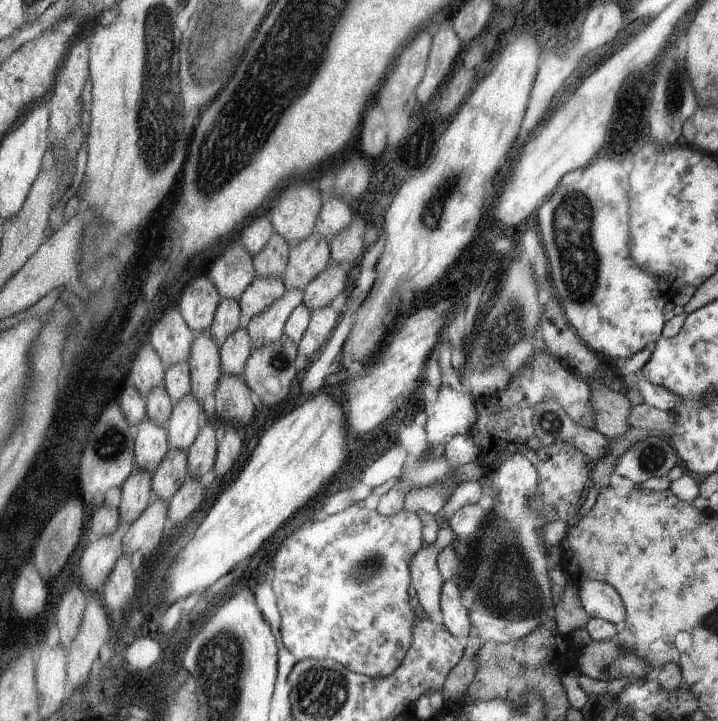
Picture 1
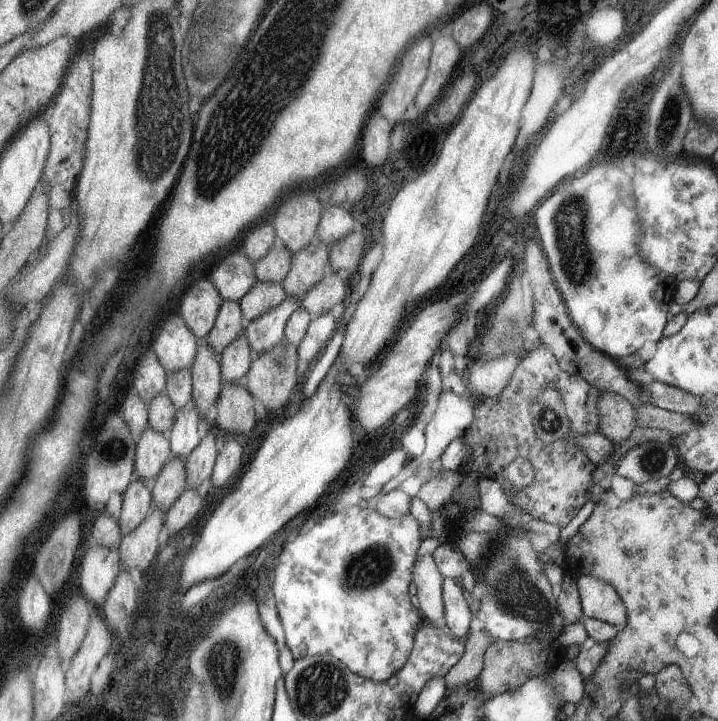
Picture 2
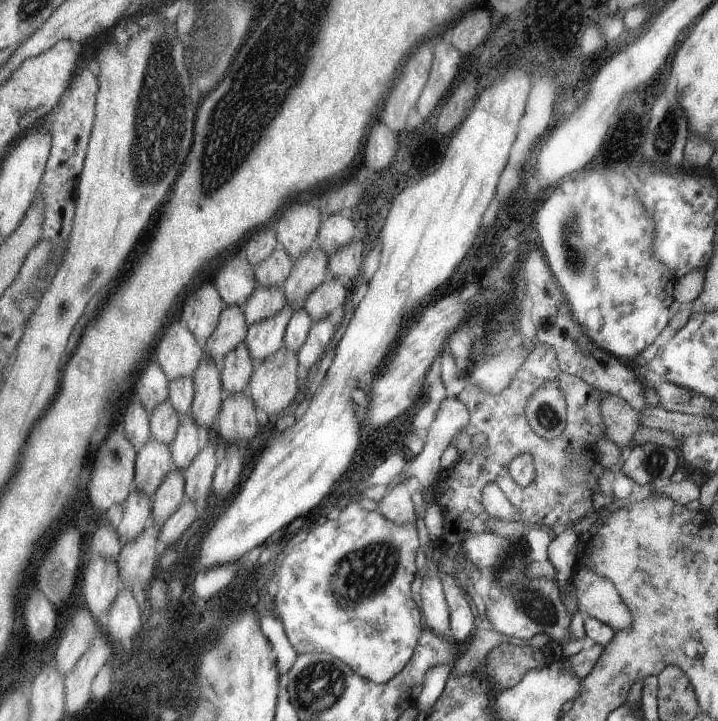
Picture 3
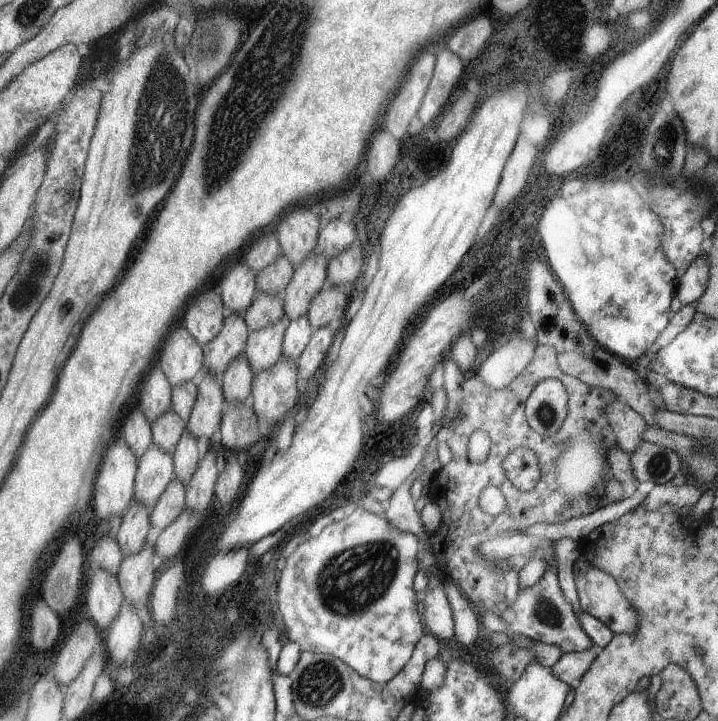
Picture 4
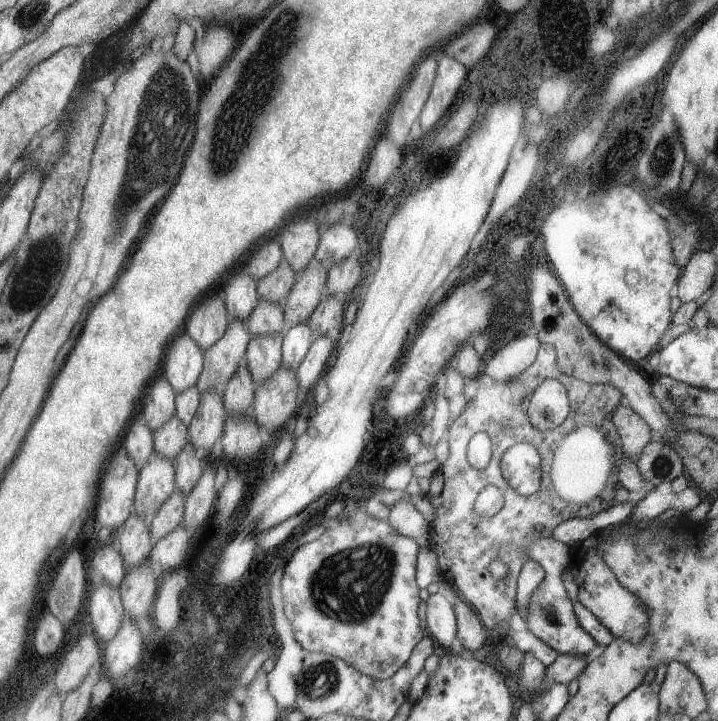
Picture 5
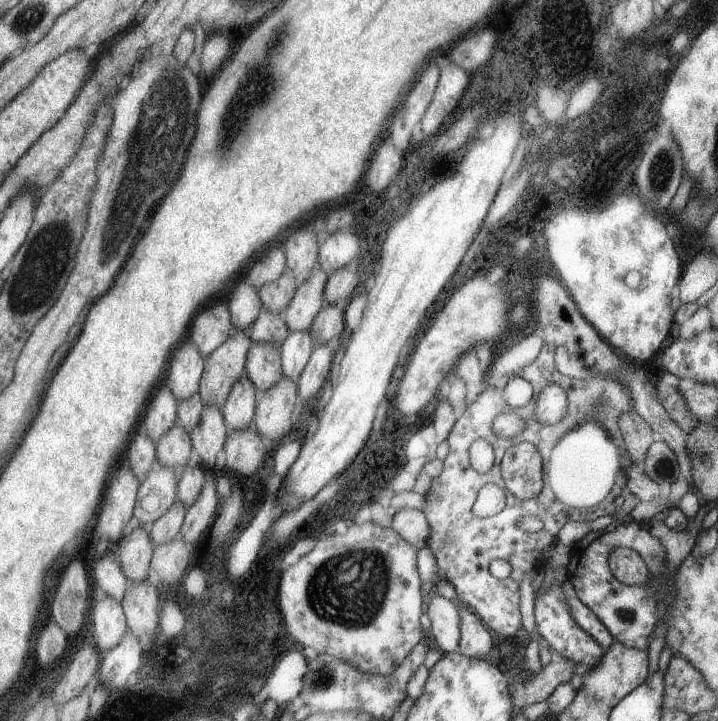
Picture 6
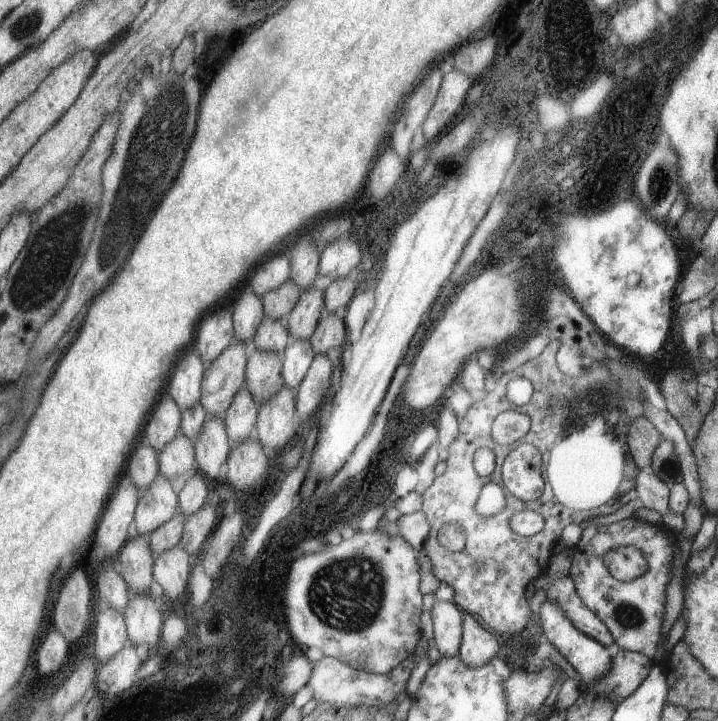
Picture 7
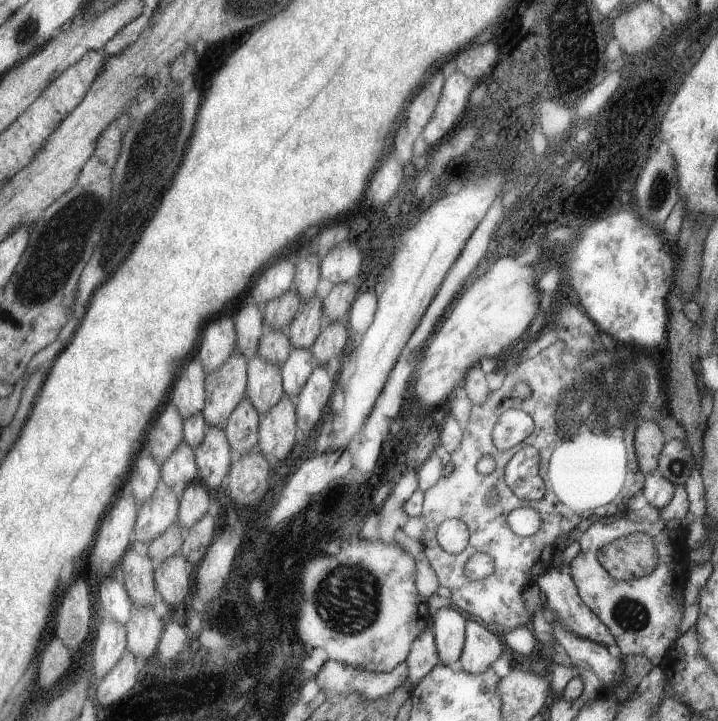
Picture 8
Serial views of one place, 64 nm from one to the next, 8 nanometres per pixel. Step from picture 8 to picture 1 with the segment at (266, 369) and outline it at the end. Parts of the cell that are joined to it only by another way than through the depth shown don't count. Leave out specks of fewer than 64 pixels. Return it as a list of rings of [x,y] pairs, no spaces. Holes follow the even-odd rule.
[[[286,289],[285,295],[262,314],[255,316],[246,326],[254,348],[276,342],[283,334],[292,311],[303,302],[303,291]]]

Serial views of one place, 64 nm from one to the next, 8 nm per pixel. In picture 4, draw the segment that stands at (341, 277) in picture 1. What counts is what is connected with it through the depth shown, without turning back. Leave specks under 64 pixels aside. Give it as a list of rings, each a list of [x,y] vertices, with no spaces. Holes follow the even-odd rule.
[[[327,283],[321,292],[318,292],[309,308],[307,318],[312,329],[320,329],[330,325],[330,321],[334,319],[343,318],[348,304],[349,295],[337,285]]]

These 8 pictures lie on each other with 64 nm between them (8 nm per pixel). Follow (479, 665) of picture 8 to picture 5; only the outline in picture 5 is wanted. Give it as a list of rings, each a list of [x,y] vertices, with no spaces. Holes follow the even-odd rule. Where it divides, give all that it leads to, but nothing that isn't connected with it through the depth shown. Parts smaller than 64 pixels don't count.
[[[458,592],[452,593],[455,618],[457,619],[457,637],[462,646],[471,653],[480,650],[487,641],[486,629],[482,624],[474,608],[460,598]]]

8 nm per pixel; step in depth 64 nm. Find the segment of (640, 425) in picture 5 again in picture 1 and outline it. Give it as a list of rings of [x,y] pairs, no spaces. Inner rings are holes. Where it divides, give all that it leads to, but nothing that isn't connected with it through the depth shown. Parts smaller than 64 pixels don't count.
[[[594,384],[592,410],[594,410],[595,430],[607,439],[620,438],[630,430],[628,418],[632,405],[625,394]]]

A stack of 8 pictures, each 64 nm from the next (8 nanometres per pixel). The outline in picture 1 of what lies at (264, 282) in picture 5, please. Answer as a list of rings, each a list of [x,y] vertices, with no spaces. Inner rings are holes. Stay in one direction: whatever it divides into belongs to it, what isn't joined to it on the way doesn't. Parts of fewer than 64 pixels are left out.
[[[272,233],[268,244],[253,256],[253,265],[257,276],[264,278],[282,278],[289,266],[289,241],[283,236]]]

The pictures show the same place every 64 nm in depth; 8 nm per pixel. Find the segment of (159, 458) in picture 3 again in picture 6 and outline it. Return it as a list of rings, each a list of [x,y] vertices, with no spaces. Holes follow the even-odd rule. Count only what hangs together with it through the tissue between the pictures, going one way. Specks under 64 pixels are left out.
[[[158,461],[154,462],[152,470],[148,472],[148,478],[142,482],[137,508],[134,511],[134,523],[149,529],[176,504],[176,500],[174,470],[160,466]]]

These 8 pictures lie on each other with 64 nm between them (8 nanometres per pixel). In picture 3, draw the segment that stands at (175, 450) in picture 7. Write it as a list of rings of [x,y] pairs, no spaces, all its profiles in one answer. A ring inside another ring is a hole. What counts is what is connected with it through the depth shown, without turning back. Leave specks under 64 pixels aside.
[[[170,400],[157,405],[149,416],[149,428],[151,436],[166,445],[174,441],[181,416],[172,407]]]

